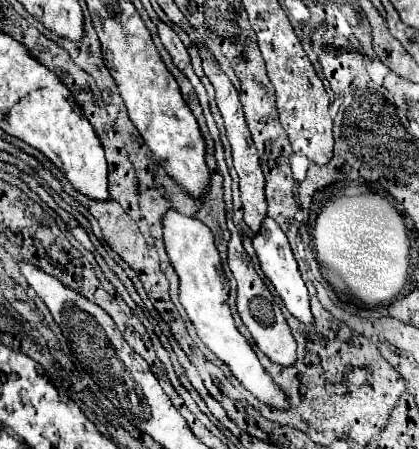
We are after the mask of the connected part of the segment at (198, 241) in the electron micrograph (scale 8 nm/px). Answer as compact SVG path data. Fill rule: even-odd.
M168 209L164 213L162 237L164 237L164 247L170 257L170 263L180 277L180 303L186 309L190 321L194 323L196 333L202 339L202 343L220 361L224 361L232 369L236 379L248 391L252 391L260 401L272 405L274 409L286 409L288 401L286 401L284 393L274 385L270 375L260 365L256 353L252 351L248 341L240 335L240 331L234 325L234 319L232 319L230 307L228 307L230 283L224 277L218 249L214 245L214 237L212 237L210 229L196 217L186 217L186 215L180 215L176 209Z

